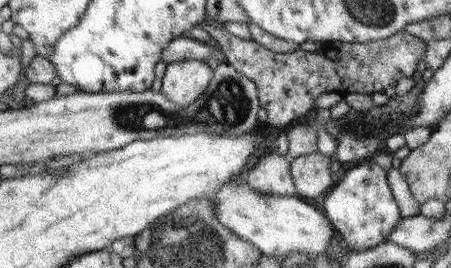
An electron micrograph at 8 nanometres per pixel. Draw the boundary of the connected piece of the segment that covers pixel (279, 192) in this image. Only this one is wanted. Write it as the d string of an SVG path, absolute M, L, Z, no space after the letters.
M275 148L259 156L257 164L241 172L241 180L253 192L265 196L297 196L290 174L290 160Z

